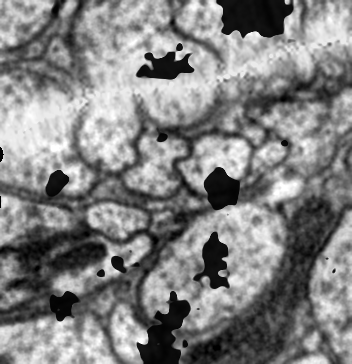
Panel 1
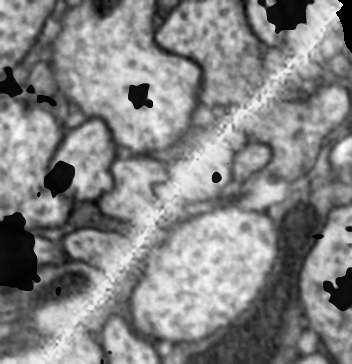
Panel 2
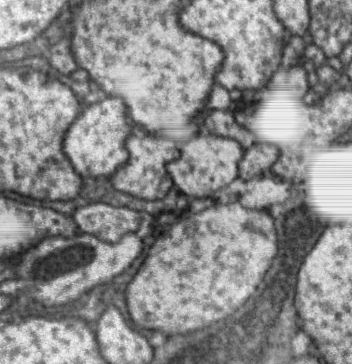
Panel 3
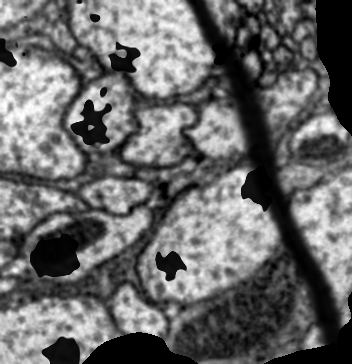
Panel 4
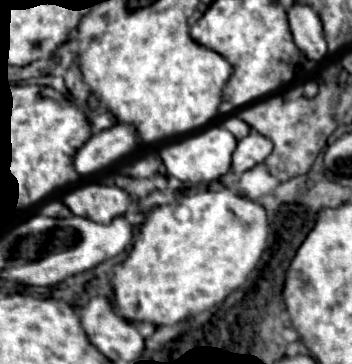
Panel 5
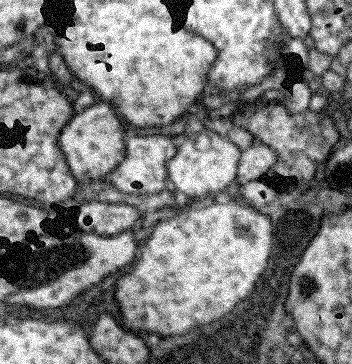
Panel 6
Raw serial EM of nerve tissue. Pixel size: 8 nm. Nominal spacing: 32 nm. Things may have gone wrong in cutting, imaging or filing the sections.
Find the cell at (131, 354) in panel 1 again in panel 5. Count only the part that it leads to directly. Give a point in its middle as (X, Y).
(117, 340)

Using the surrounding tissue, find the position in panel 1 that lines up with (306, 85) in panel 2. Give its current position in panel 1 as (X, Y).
(328, 85)

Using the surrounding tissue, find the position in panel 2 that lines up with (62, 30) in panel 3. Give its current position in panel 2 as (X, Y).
(37, 58)

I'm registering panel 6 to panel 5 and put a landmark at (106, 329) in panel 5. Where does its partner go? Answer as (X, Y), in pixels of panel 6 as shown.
(115, 342)

